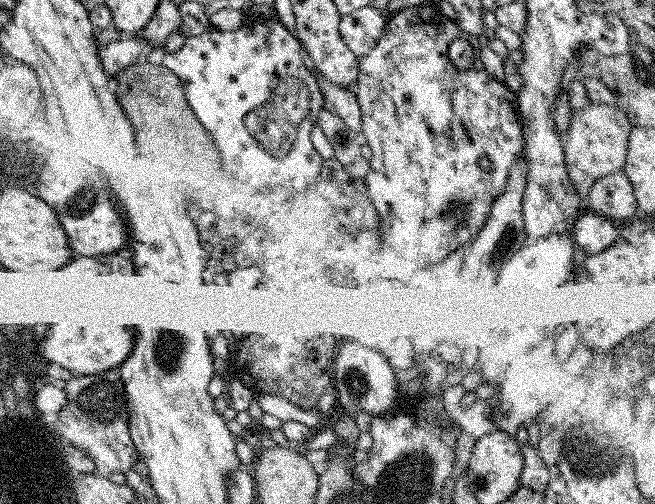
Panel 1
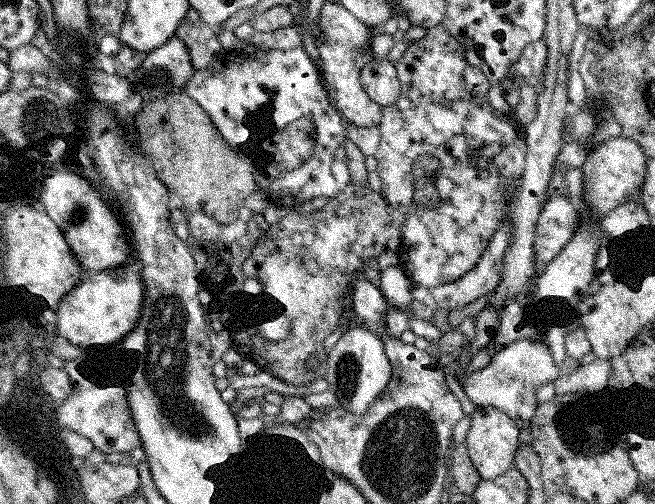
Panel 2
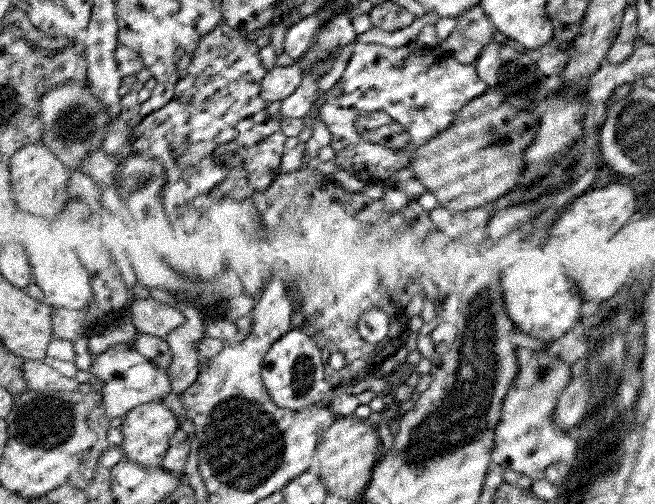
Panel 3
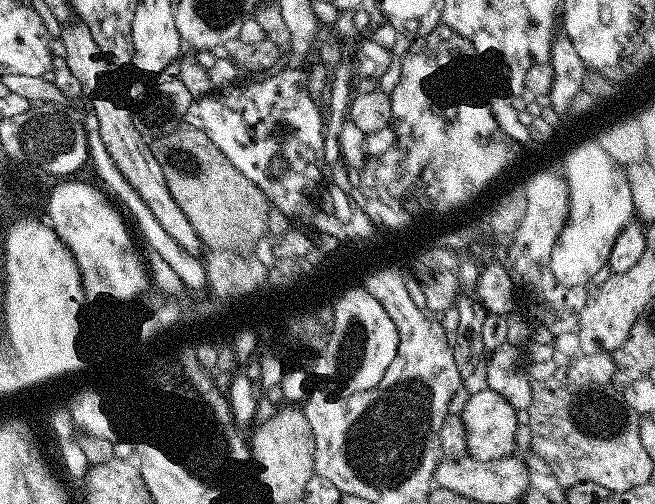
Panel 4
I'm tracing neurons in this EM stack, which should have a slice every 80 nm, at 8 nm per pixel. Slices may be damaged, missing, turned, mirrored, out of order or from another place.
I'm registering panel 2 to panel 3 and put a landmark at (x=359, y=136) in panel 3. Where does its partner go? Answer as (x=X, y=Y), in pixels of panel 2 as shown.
(x=307, y=152)

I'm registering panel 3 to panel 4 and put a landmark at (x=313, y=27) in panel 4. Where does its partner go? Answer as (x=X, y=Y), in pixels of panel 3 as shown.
(x=340, y=5)

